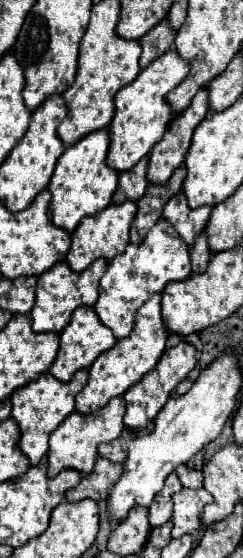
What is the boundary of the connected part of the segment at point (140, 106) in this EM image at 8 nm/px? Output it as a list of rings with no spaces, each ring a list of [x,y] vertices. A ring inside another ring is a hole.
[[[165,52],[145,70],[141,70],[131,84],[127,84],[115,94],[115,116],[109,124],[111,144],[105,160],[109,168],[117,172],[131,170],[163,138],[173,116],[169,104],[165,102],[165,94],[173,90],[181,80],[185,80],[187,70],[189,66],[177,56],[177,52]]]

